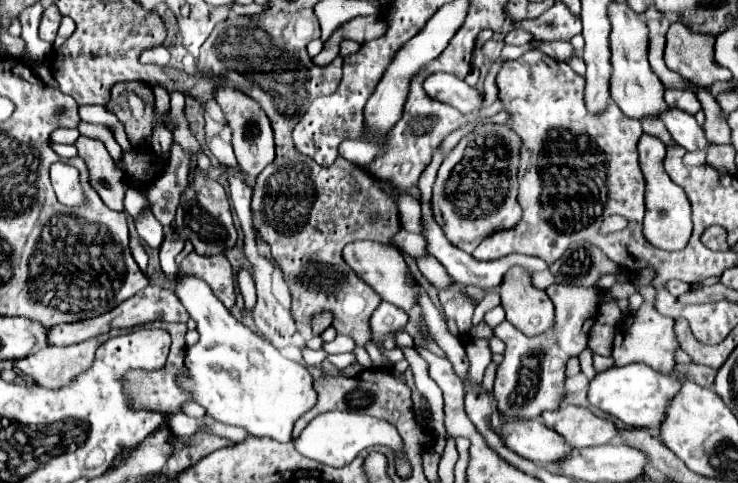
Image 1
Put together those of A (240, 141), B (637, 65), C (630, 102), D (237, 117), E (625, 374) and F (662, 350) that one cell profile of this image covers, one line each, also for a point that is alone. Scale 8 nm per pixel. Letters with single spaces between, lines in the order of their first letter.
A D
B C
E
F

